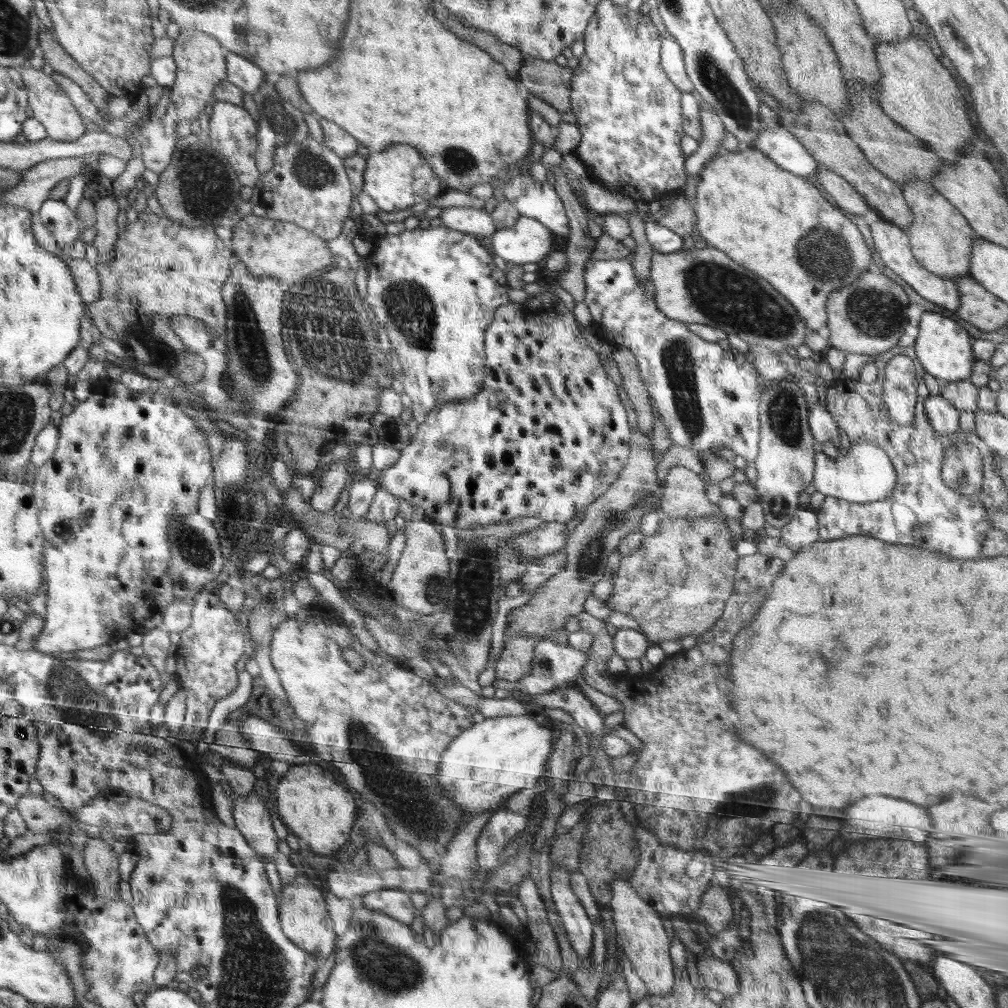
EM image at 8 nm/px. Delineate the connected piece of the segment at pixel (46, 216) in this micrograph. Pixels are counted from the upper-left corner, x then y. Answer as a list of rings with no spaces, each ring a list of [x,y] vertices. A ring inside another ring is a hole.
[[[64,199],[47,200],[40,215],[63,248],[69,248],[78,242],[83,233],[82,220],[76,217],[76,211]]]

